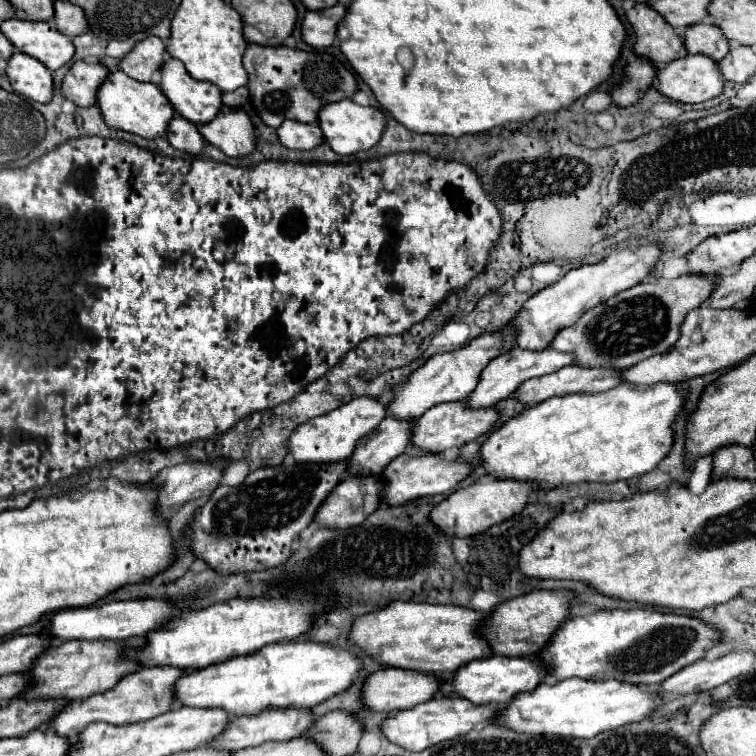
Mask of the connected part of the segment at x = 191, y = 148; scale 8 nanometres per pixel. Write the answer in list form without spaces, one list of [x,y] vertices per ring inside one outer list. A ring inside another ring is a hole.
[[[174,116],[168,122],[168,134],[166,134],[166,138],[168,138],[168,142],[176,150],[190,152],[190,154],[200,154],[202,148],[206,146],[206,142],[200,138],[198,128],[192,122],[188,122],[186,118],[180,118],[180,116]]]

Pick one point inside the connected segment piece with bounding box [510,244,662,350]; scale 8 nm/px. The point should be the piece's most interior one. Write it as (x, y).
(559, 305)

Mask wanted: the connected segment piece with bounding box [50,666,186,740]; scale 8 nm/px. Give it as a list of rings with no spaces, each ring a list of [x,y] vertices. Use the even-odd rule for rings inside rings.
[[[150,666],[142,668],[134,674],[124,676],[112,690],[92,694],[86,700],[72,702],[68,708],[64,708],[56,718],[52,718],[50,726],[70,740],[74,740],[88,724],[92,722],[108,722],[108,724],[132,724],[140,720],[148,720],[160,714],[166,714],[176,704],[176,682],[186,672],[176,666]]]

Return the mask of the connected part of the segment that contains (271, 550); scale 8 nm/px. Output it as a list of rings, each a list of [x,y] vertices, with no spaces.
[[[346,460],[328,464],[282,464],[258,468],[238,486],[218,486],[194,518],[194,534],[190,534],[190,540],[196,556],[224,574],[236,570],[268,570],[284,564],[292,554],[294,540],[312,524],[316,510],[346,470]]]

